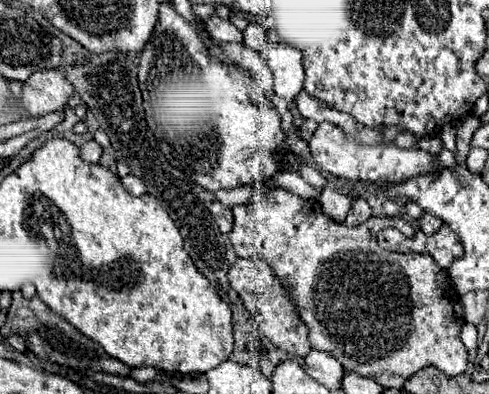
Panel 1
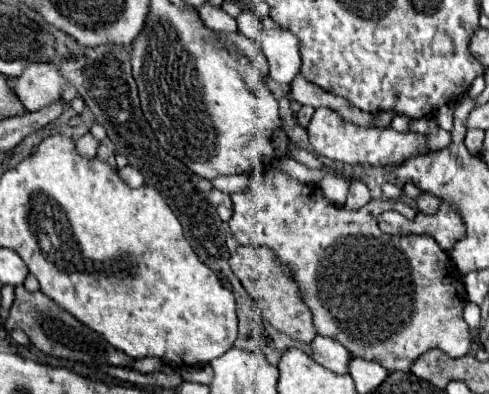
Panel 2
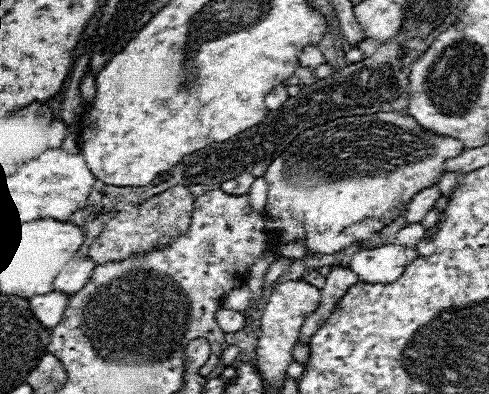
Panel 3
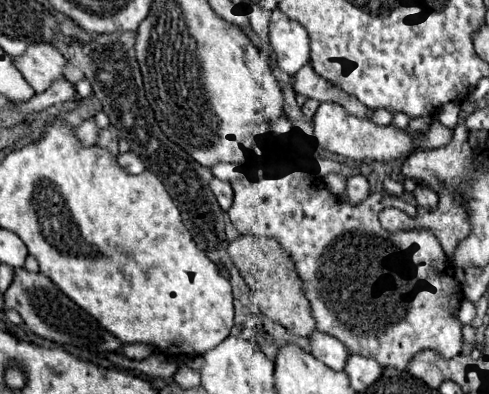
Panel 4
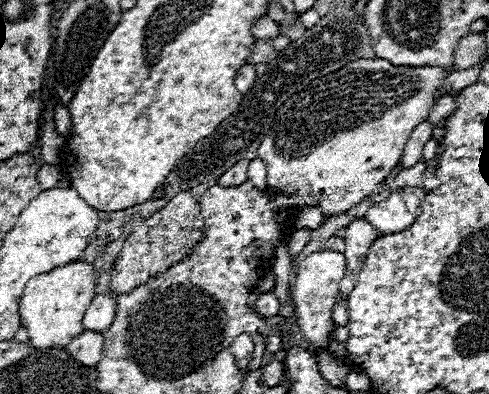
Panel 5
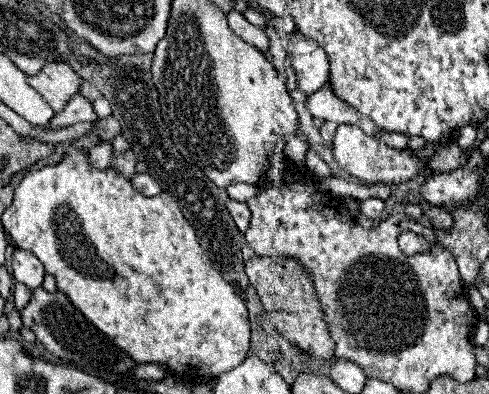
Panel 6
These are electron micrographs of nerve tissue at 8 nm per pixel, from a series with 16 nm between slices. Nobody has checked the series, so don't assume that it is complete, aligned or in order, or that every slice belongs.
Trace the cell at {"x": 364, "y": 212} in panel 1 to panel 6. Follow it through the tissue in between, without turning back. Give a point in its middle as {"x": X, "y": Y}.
{"x": 372, "y": 208}

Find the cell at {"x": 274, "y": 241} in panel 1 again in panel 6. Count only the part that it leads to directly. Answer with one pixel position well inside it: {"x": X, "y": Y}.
{"x": 406, "y": 320}

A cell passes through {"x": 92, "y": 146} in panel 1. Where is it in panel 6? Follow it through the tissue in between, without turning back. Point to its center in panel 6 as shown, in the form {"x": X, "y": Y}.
{"x": 101, "y": 157}

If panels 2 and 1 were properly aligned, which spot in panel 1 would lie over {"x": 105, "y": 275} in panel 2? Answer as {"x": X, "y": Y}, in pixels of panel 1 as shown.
{"x": 103, "y": 283}

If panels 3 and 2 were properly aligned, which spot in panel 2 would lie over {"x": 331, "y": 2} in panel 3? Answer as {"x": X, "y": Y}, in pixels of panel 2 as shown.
{"x": 28, "y": 134}

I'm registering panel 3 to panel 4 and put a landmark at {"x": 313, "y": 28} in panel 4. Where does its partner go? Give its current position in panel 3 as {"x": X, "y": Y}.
{"x": 394, "y": 289}

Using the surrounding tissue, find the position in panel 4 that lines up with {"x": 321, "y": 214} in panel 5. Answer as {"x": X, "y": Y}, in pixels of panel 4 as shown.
{"x": 278, "y": 116}

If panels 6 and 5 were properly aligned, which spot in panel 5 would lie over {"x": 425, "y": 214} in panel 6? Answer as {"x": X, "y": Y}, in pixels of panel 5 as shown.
{"x": 273, "y": 356}

